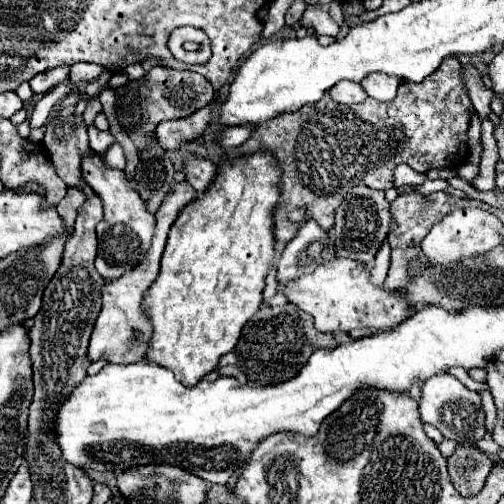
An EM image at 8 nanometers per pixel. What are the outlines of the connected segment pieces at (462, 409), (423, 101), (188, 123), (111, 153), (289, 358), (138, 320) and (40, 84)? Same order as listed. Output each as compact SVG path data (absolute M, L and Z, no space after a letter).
M436 374L434 378L428 378L424 382L418 410L420 410L422 422L436 426L444 434L444 438L452 438L458 444L474 444L486 434L484 412L480 406L478 392L468 390L458 378L450 374Z
M456 56L444 58L442 64L434 74L430 74L424 82L414 84L402 80L398 86L398 94L390 102L378 100L364 100L358 106L340 106L336 104L330 94L326 92L320 102L312 106L302 106L294 114L280 114L270 122L260 124L250 140L246 140L238 148L238 156L250 156L256 152L270 152L278 168L282 170L280 176L280 200L274 208L274 238L278 244L290 242L300 224L290 224L288 212L294 208L306 206L306 218L318 220L324 230L334 226L334 212L342 204L348 188L358 184L372 186L376 190L392 188L392 170L398 164L408 164L416 172L428 172L432 168L460 168L468 156L468 128L470 128L470 98L464 90L462 76L460 76L460 60Z
M208 104L206 108L198 110L196 114L180 120L170 120L170 122L160 122L156 128L156 138L162 150L166 152L176 152L180 150L182 144L198 140L204 130L210 126L210 114L212 114L214 104Z
M114 144L114 148L108 148L108 152L104 152L104 156L106 156L108 166L112 166L112 168L120 168L120 170L124 170L124 168L126 168L124 152L122 152L120 144Z
M284 304L274 308L260 308L244 326L234 352L238 356L238 368L242 374L254 384L268 386L274 382L286 382L286 378L294 378L294 374L298 374L314 350L332 350L334 346L338 346L334 334L318 332L310 314L298 310L292 304Z
M186 180L178 182L174 186L174 190L166 196L166 200L162 202L158 212L154 214L156 216L156 230L154 230L150 250L146 250L146 258L142 258L142 262L138 262L138 266L134 266L134 270L130 270L130 274L122 274L114 282L104 284L104 288L102 288L102 310L100 310L98 320L94 324L94 332L92 332L90 348L88 348L90 360L106 358L112 364L134 364L134 362L144 360L152 328L150 328L148 316L140 310L142 298L144 298L144 292L154 284L154 280L158 276L160 258L162 258L162 252L164 252L164 244L166 244L166 238L168 238L170 226L178 218L180 210L186 204L190 204L196 196L198 196L198 192Z
M58 66L54 70L48 70L48 72L42 72L38 76L34 76L30 80L30 88L34 94L46 94L50 92L56 84L64 82L68 78L68 72L70 72L70 66Z

